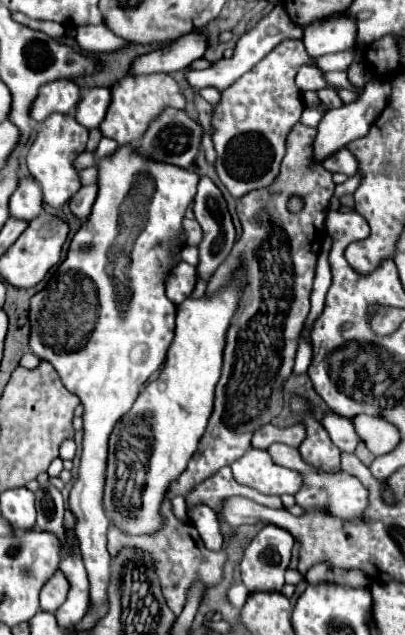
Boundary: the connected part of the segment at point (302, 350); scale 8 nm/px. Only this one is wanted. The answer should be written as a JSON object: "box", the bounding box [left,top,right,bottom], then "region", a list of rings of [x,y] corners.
{"box":[293,338,313,374],"region":[[[301,338],[301,342],[299,342],[299,350],[297,350],[297,358],[295,358],[295,368],[293,368],[293,372],[295,372],[295,374],[305,374],[305,372],[307,372],[307,368],[309,368],[309,364],[311,364],[311,358],[313,358],[313,354],[311,354],[311,346]]]}

